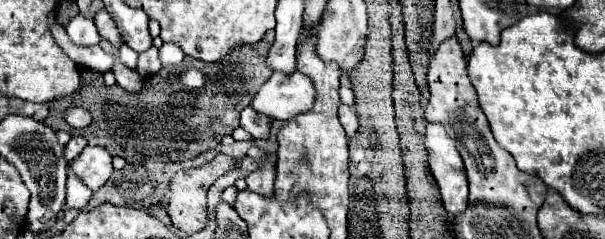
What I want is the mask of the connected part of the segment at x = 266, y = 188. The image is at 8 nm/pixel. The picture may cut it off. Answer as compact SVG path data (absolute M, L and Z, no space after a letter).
M251 147L249 157L257 159L261 163L261 167L245 179L247 181L247 189L271 199L273 197L273 181L275 181L275 167L273 167L273 163L269 161L267 153L263 149L257 149L257 147Z

